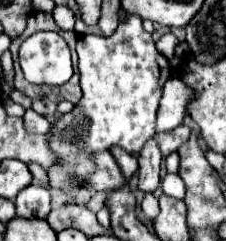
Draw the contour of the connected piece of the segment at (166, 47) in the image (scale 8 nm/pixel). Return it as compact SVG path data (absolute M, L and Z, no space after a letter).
M164 34L156 43L156 48L167 59L172 60L175 57L175 48L179 44L178 39L172 34Z

